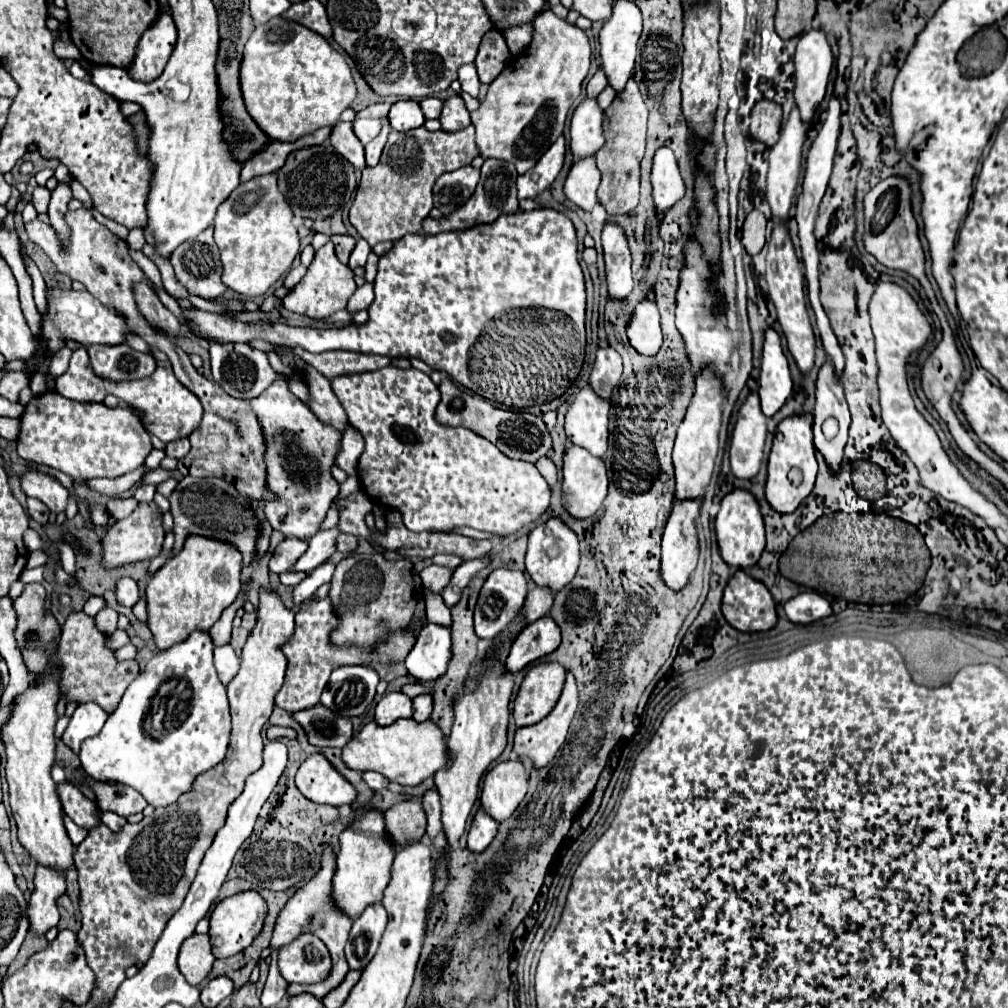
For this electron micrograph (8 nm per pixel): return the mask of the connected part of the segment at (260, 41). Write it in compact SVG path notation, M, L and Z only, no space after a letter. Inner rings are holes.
M272 18L266 24L256 26L244 48L240 86L248 114L256 124L272 138L280 142L296 142L298 138L316 132L324 126L334 126L340 114L352 104L356 96L356 84L344 56L330 46L326 38L310 28L284 18Z

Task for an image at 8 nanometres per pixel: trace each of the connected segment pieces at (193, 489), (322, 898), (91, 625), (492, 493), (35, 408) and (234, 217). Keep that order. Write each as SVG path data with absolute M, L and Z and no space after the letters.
M184 476L168 500L170 500L170 512L174 516L174 536L176 536L174 552L182 548L184 538L188 534L200 534L206 538L216 538L216 540L226 540L236 544L244 556L244 566L248 566L254 554L258 526L256 520L252 518L248 498L242 496L232 484L220 478Z
M326 848L324 858L322 858L322 868L320 872L304 886L300 888L284 906L284 910L280 912L278 920L276 920L276 928L274 928L274 936L268 948L268 954L272 954L272 950L280 950L282 946L286 946L288 942L292 942L298 934L302 932L312 932L316 934L330 950L332 956L332 972L326 980L318 982L318 984L310 984L310 986L298 986L298 984L289 984L287 988L288 995L296 995L302 992L312 992L316 998L324 998L330 990L334 990L336 986L340 986L340 982L344 980L344 976L348 974L348 962L344 958L344 944L348 940L350 934L350 918L344 918L344 914L336 914L336 910L324 910L324 902L328 902L328 890L332 888L332 874L336 870L336 862L334 862L334 852L330 848Z
M70 612L70 616L66 618L64 626L62 626L62 636L58 642L58 650L56 650L56 666L60 672L60 696L66 698L66 702L96 702L98 706L102 706L108 714L112 714L122 698L122 694L126 692L126 688L130 686L130 682L140 674L140 666L136 660L118 660L116 652L112 648L106 646L106 634L100 632L96 628L96 620L84 612Z
M386 366L384 370L376 370L376 372L368 372L368 374L356 374L356 376L344 376L344 378L336 378L332 380L332 390L338 396L342 408L348 414L348 422L350 426L358 428L364 436L364 452L358 460L358 476L362 482L362 490L368 494L368 498L372 498L372 502L384 506L384 508L400 508L404 524L408 530L412 532L450 532L454 528L460 526L468 526L480 532L490 532L496 536L510 536L516 534L518 530L522 530L524 526L536 522L548 508L550 504L550 486L548 482L542 478L542 474L538 472L538 468L532 462L522 462L522 460L512 460L508 456L504 456L492 442L488 442L486 438L478 436L476 432L468 430L468 428L452 428L452 426L442 426L436 422L434 418L434 410L440 402L440 390L438 386L430 380L430 376L418 372L416 368L408 368L408 370L400 370L396 366Z
M58 392L34 396L20 418L18 456L46 464L68 474L72 480L118 478L144 464L152 444L140 420L122 406L110 408L100 402L74 402Z
M268 174L268 176L256 176L252 180L248 180L246 184L240 184L224 204L218 206L218 212L214 216L214 240L220 248L220 256L222 256L222 282L238 292L240 296L246 298L256 298L262 296L282 274L286 274L296 258L296 254L300 252L298 246L298 230L292 222L292 208L288 206L288 202L284 200L284 196L278 192L276 186L276 176Z

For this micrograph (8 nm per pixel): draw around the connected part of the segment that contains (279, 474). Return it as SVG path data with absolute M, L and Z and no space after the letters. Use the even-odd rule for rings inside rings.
M278 376L272 386L248 404L262 428L266 446L266 490L274 494L274 500L262 500L264 514L272 530L278 530L288 538L310 540L320 530L320 524L340 490L340 484L330 470L342 448L342 434L334 426L320 422L310 406L290 392L286 376Z

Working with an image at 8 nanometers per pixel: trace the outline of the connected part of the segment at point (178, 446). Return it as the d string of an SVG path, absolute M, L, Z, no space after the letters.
M186 438L166 444L166 456L170 456L170 458L180 460L180 458L184 458L188 452L190 452L190 442L188 442Z

